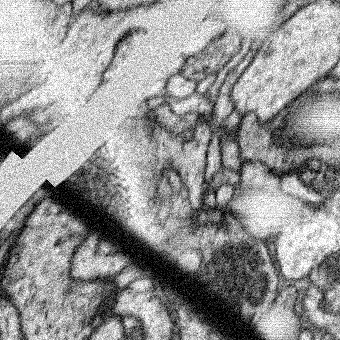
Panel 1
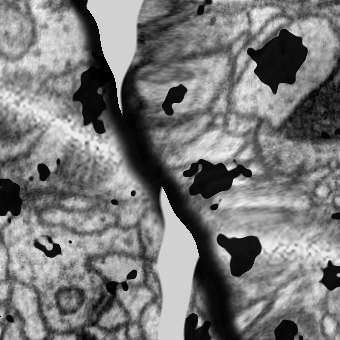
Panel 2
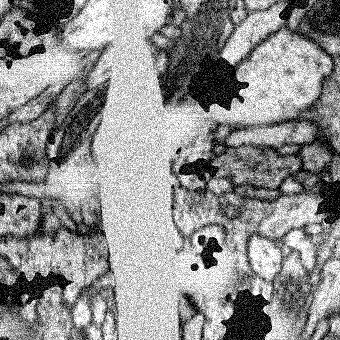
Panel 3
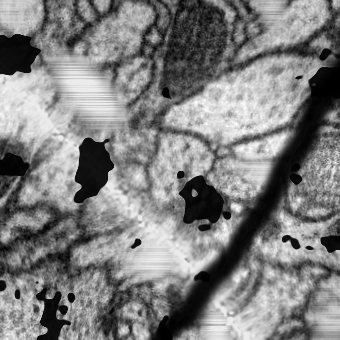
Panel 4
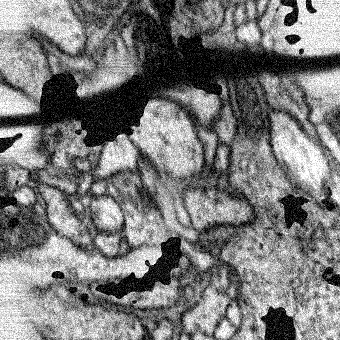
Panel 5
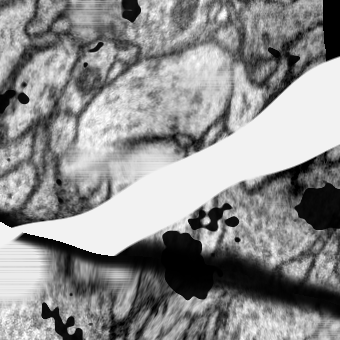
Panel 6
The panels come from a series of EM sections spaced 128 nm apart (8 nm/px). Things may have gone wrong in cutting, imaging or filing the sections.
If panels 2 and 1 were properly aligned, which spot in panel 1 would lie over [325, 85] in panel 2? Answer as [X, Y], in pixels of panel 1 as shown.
[316, 78]

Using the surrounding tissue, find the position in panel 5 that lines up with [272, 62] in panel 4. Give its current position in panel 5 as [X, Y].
[93, 76]

